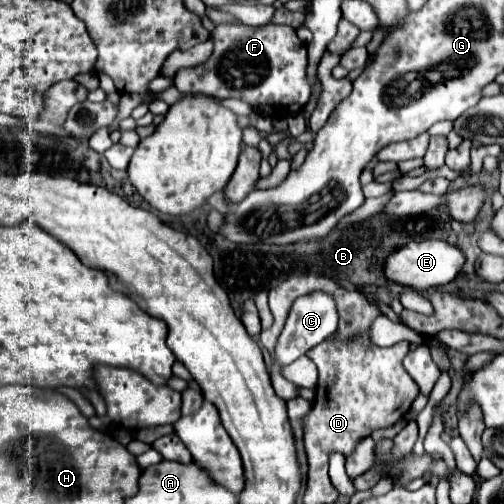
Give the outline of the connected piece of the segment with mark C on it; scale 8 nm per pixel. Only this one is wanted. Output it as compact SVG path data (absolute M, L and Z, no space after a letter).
M310 293L304 297L298 297L290 311L288 311L288 319L286 325L278 337L276 349L274 349L274 361L280 367L290 365L292 361L296 361L298 357L302 357L308 349L312 349L314 345L322 343L328 335L332 335L338 327L338 313L336 313L336 305L334 299L326 293Z

